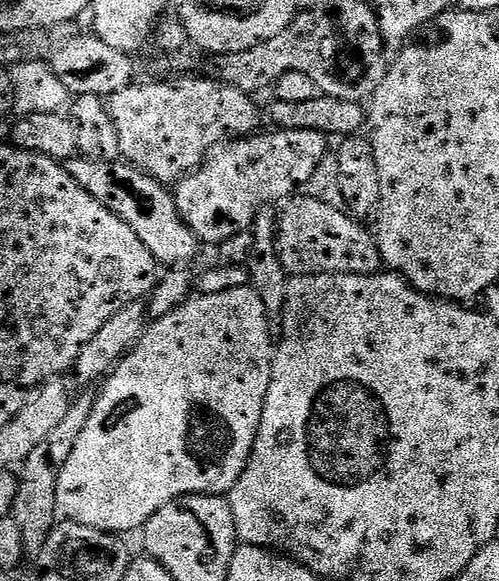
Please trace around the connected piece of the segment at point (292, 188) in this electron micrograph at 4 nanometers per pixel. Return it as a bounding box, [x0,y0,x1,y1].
[175,128,330,244]

